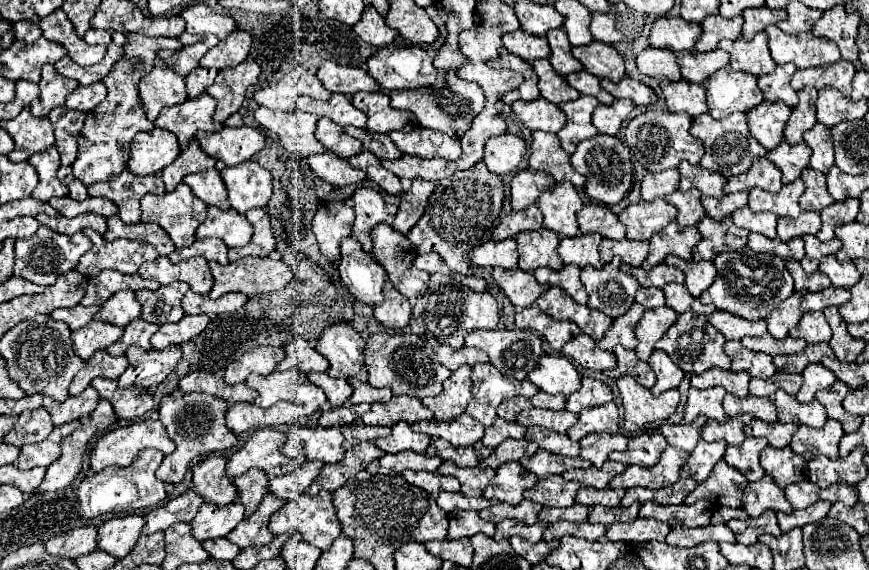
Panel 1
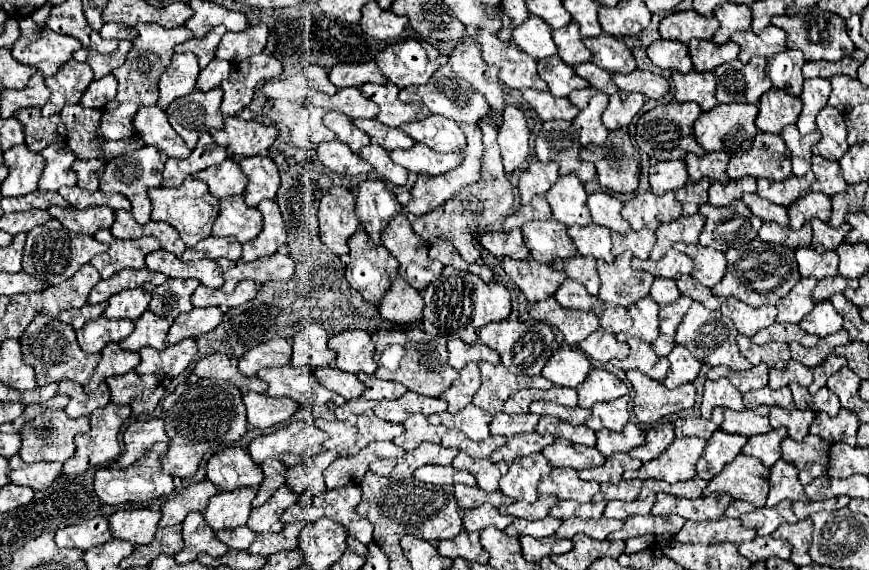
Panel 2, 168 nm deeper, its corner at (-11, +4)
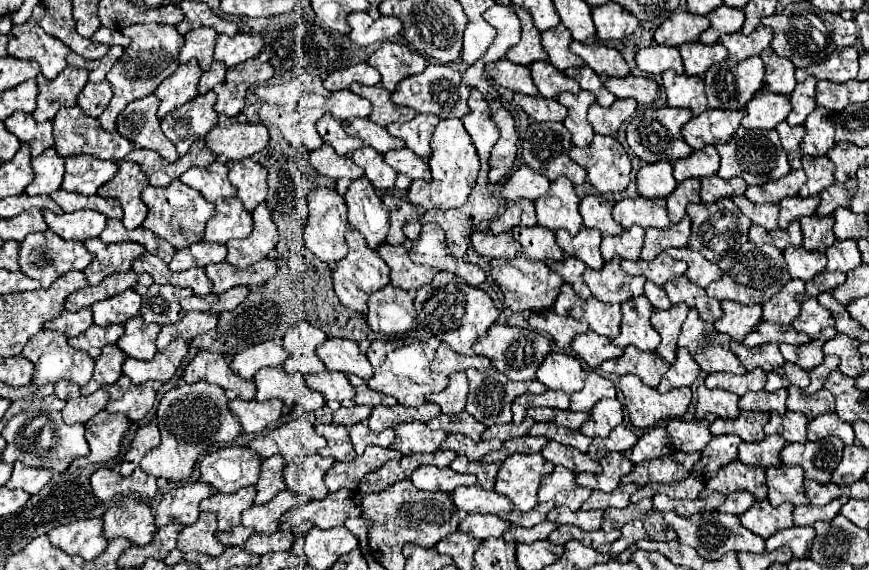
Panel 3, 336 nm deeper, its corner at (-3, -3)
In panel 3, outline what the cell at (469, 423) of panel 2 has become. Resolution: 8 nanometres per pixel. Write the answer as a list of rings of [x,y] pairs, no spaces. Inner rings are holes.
[[[461,411],[457,415],[439,415],[427,422],[430,429],[445,429],[447,433],[463,433],[475,441],[481,441],[481,433],[485,431],[485,425],[475,421],[467,411]]]

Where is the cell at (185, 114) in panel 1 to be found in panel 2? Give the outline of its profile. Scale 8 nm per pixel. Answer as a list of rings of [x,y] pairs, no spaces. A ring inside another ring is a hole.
[[[213,88],[209,92],[195,90],[189,96],[173,100],[167,108],[167,116],[175,132],[185,140],[187,148],[193,150],[199,136],[223,128],[223,116],[219,104],[223,100],[223,90]]]

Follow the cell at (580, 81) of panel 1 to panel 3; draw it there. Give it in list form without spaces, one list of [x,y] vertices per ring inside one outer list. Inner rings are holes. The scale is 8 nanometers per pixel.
[[[583,65],[583,67],[571,67],[565,71],[565,75],[569,75],[571,79],[575,79],[579,83],[581,89],[591,91],[597,97],[599,105],[611,105],[617,97],[613,93],[609,93],[603,85],[603,79],[599,75],[595,75],[595,71],[591,71],[591,67]]]

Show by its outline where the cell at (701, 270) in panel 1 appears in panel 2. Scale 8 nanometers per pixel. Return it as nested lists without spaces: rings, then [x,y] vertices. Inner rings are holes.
[[[683,242],[675,244],[673,246],[675,250],[687,254],[693,262],[695,262],[695,268],[691,272],[691,276],[701,282],[703,286],[707,288],[713,288],[717,282],[721,282],[721,278],[725,276],[725,266],[727,266],[727,260],[721,252],[715,252],[711,248],[703,248],[701,244],[697,246],[687,246]]]

